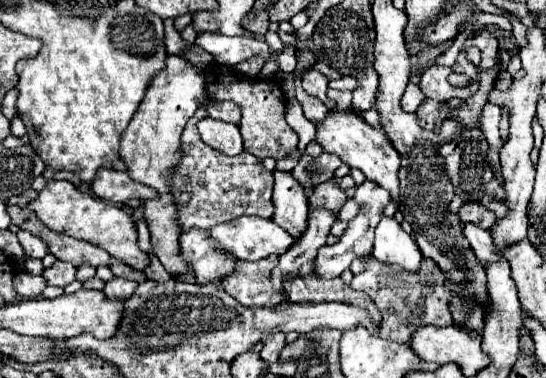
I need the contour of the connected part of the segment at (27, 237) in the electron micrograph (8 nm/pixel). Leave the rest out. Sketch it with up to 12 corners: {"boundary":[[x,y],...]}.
{"boundary":[[17,231],[27,257],[43,259],[49,247],[29,231]]}

